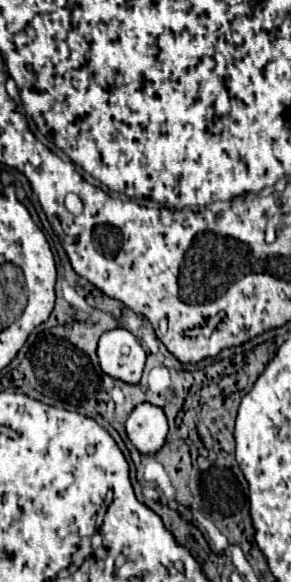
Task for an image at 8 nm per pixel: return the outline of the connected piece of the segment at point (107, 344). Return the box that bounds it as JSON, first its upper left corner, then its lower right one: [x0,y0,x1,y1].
[97,329,145,385]

